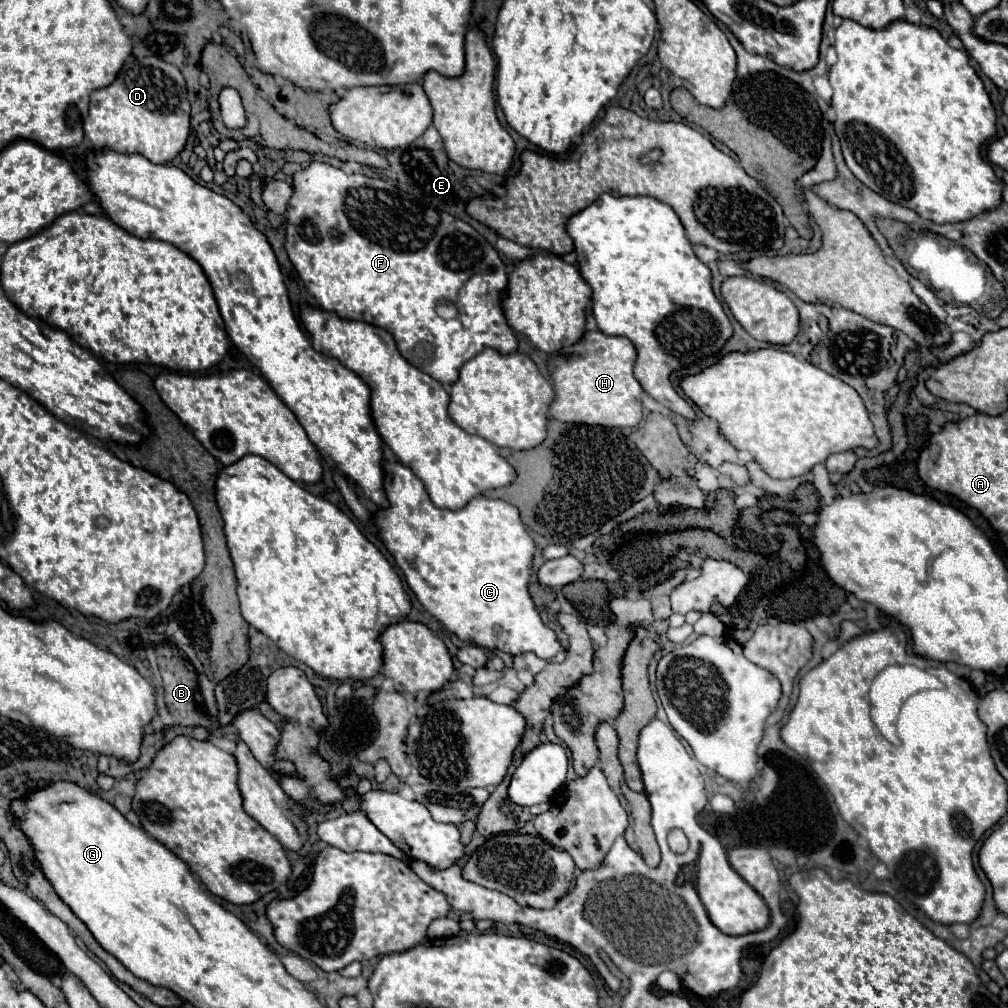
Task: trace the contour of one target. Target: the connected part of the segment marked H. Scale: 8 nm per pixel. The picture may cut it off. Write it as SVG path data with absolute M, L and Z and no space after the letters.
M587 331L579 343L563 349L567 355L551 359L555 401L551 415L565 423L601 425L601 427L635 427L643 417L641 385L633 377L637 359L635 345L627 337L611 337L601 331Z

